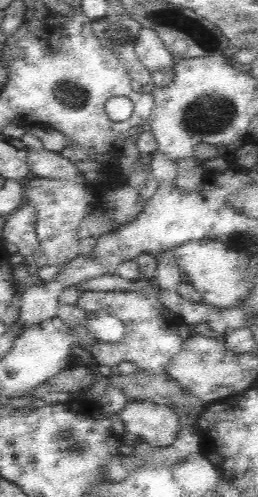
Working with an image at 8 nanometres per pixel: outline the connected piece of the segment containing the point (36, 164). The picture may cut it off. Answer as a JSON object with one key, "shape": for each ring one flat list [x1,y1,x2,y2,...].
{"shape":[[44,149,29,151,27,162,30,173,36,177,70,179,75,175,82,174,75,162,62,156,60,152,56,153]]}

